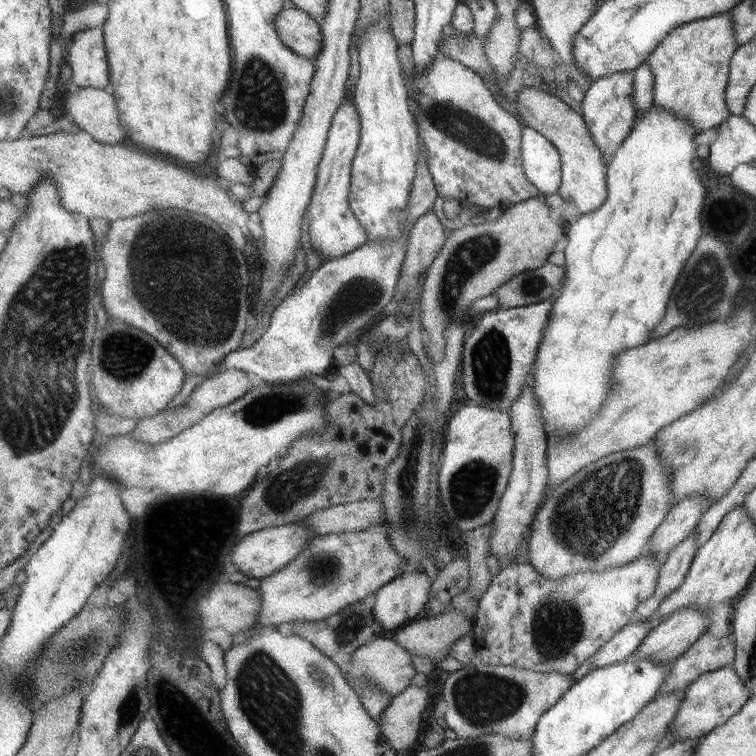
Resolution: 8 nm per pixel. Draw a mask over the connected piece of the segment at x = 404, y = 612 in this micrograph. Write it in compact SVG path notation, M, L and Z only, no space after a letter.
M424 572L399 575L375 594L373 616L378 630L393 632L413 622L429 603L431 578Z

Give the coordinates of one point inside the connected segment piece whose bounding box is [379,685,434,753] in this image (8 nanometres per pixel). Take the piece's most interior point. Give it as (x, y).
(400, 723)

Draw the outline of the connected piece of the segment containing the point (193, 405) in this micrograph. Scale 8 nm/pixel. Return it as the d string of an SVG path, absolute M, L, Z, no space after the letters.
M237 369L223 371L209 380L204 380L195 390L191 390L191 396L185 400L185 404L181 404L181 406L171 405L159 414L148 419L141 419L139 426L133 432L132 438L140 441L141 444L149 444L149 446L165 444L165 442L183 434L183 431L199 424L204 417L210 415L214 410L225 408L243 398L255 387L256 383L257 380L248 372Z

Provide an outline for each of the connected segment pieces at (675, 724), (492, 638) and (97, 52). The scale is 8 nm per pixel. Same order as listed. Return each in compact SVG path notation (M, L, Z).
M724 666L701 674L683 690L679 708L667 728L667 733L669 732L668 734L674 738L670 744L675 740L681 742L681 740L698 739L705 733L711 732L713 728L725 724L728 718L740 712L749 697L749 688L745 688L745 684L733 672L732 666Z
M641 555L619 568L609 568L605 572L573 572L571 576L559 580L541 576L535 564L527 561L507 566L493 577L489 590L479 600L472 630L479 658L494 667L515 666L535 672L560 672L561 676L571 676L613 634L634 621L635 607L653 594L659 564L657 559L654 561L649 556Z
M104 29L79 30L64 43L64 58L72 70L72 86L103 88L113 93Z

